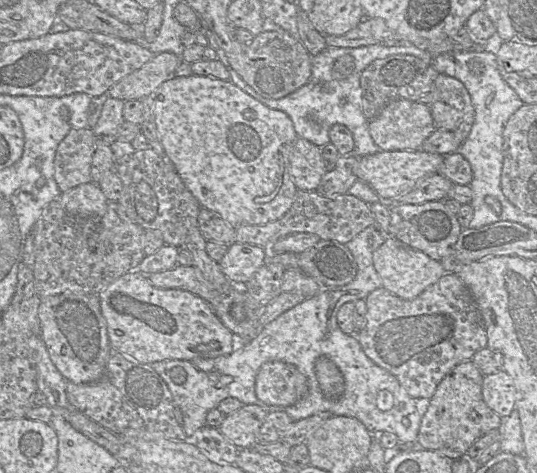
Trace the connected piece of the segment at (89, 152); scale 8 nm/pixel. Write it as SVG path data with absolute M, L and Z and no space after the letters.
M91 128L71 129L59 143L54 160L54 177L62 193L89 183L97 136Z

